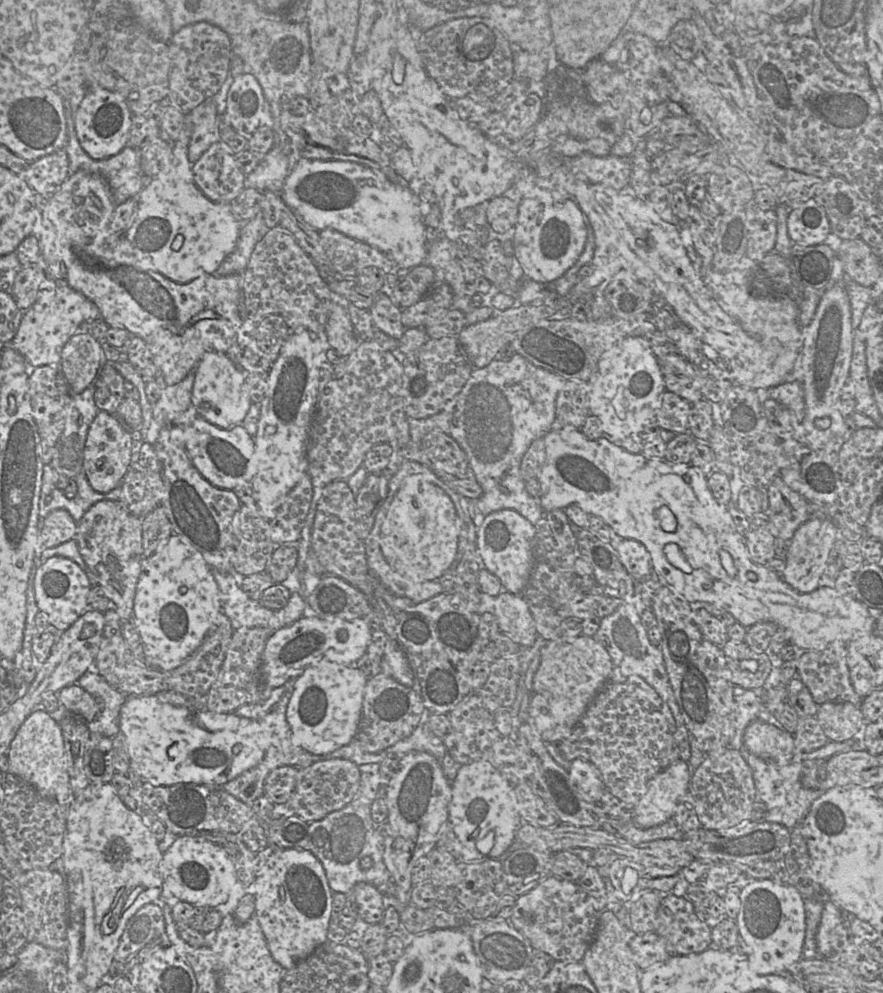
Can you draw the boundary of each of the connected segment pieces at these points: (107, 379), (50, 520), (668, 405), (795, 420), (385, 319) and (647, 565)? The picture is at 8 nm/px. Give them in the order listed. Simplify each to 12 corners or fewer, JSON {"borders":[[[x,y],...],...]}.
{"borders":[[[110,363],[93,383],[99,411],[115,415],[125,397],[124,378]],[[66,510],[40,524],[40,546],[74,539],[76,524]],[[665,391],[656,421],[661,429],[689,430],[691,404]],[[786,380],[764,392],[787,408],[797,434],[805,413],[802,384]],[[379,293],[369,312],[376,329],[396,340],[402,310]],[[619,540],[620,562],[635,582],[653,567],[636,540]]]}

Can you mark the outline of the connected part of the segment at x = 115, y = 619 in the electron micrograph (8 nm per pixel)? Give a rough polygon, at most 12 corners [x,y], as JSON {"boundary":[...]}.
{"boundary":[[114,609],[104,613],[92,669],[125,695],[168,690],[165,673],[137,660]]}

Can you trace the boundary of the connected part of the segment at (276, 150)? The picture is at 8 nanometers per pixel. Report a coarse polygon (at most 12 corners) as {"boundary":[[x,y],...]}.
{"boundary":[[278,143],[245,176],[244,187],[281,194],[289,160]]}

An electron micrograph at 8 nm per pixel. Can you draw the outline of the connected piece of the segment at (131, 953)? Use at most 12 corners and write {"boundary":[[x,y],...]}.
{"boundary":[[162,908],[128,920],[113,960],[127,963],[162,934]]}

